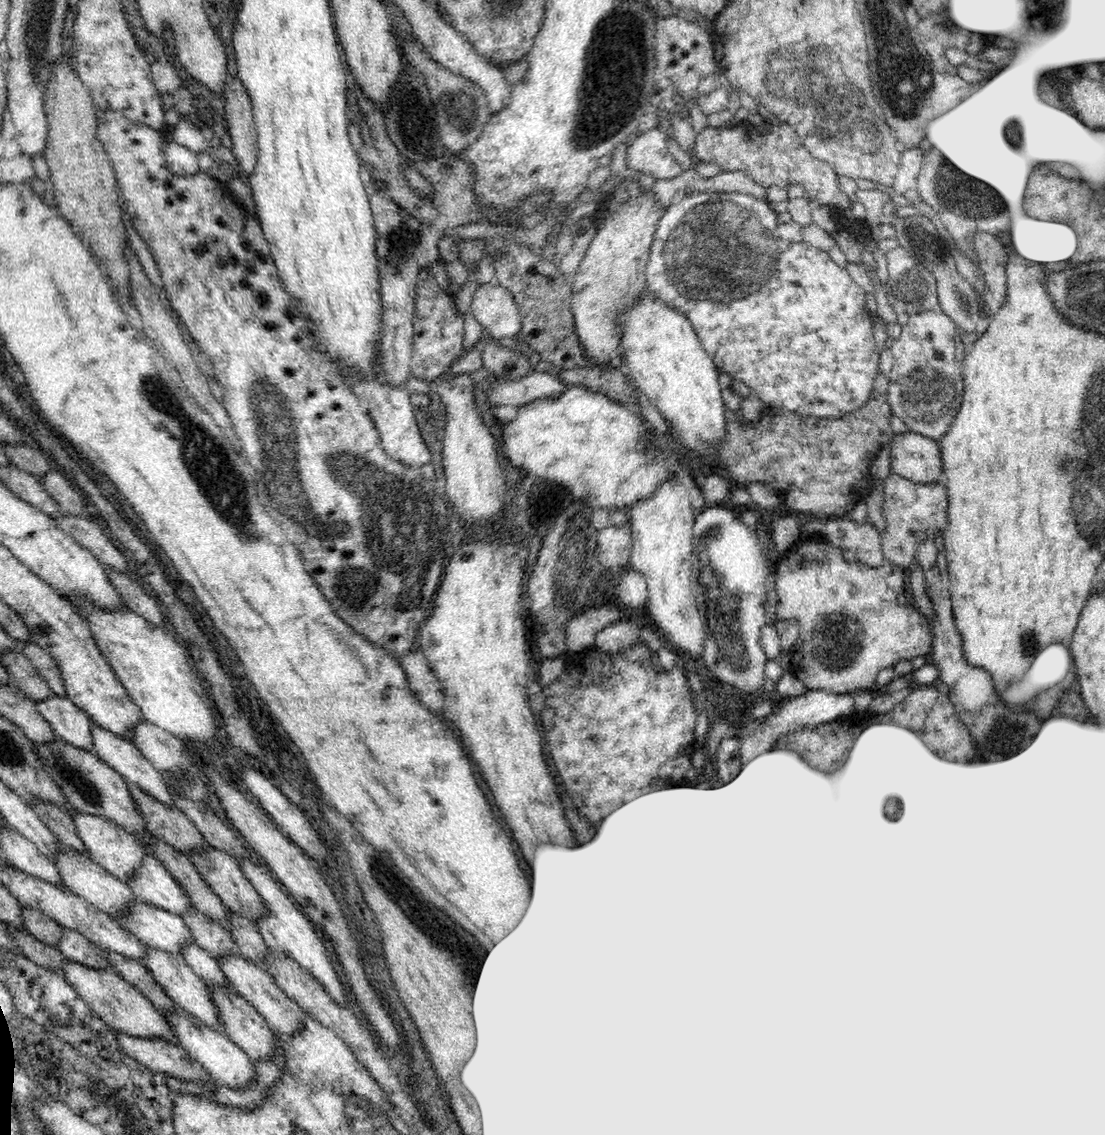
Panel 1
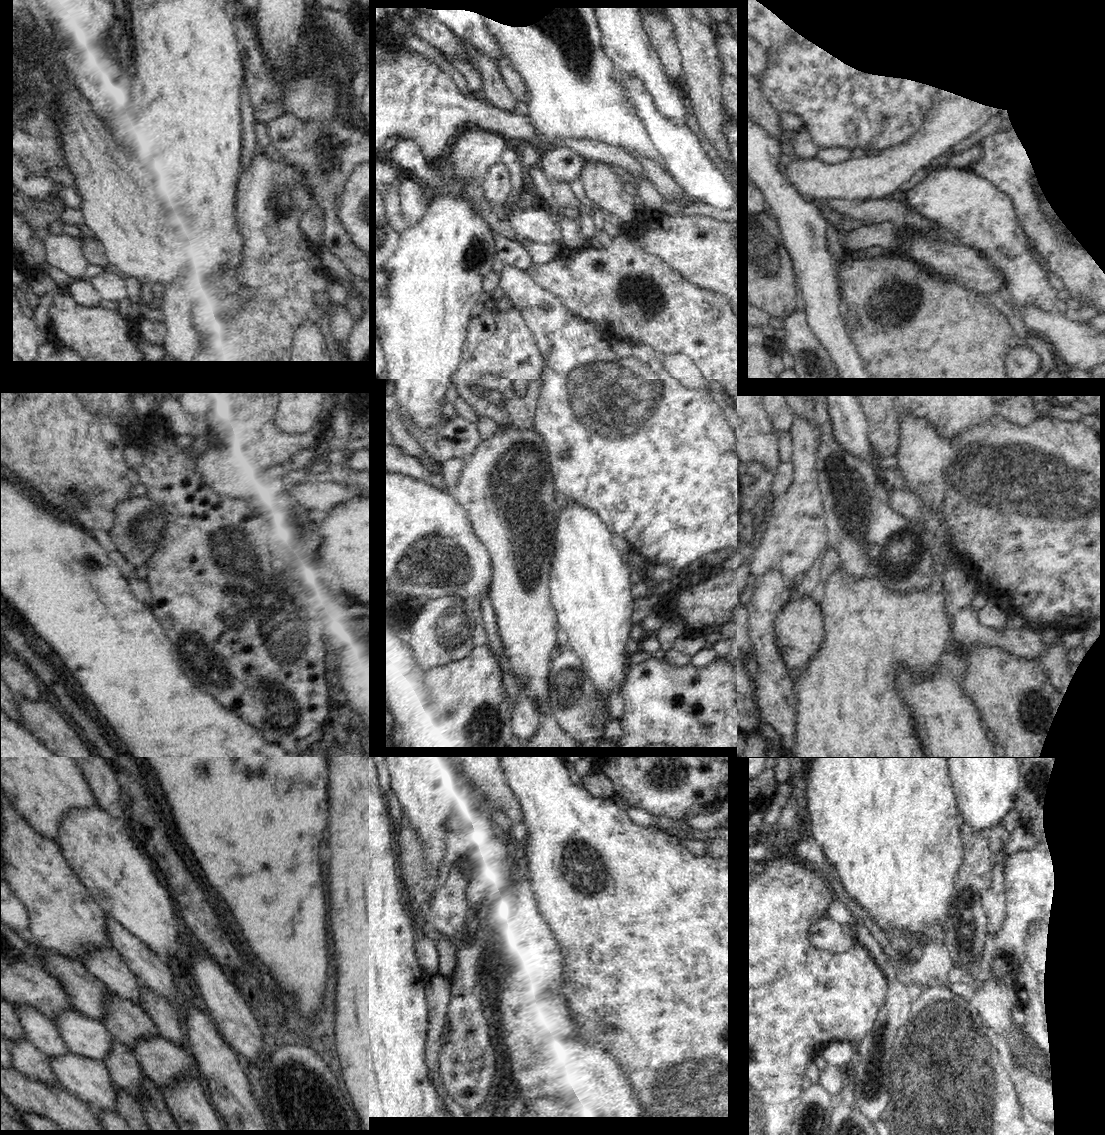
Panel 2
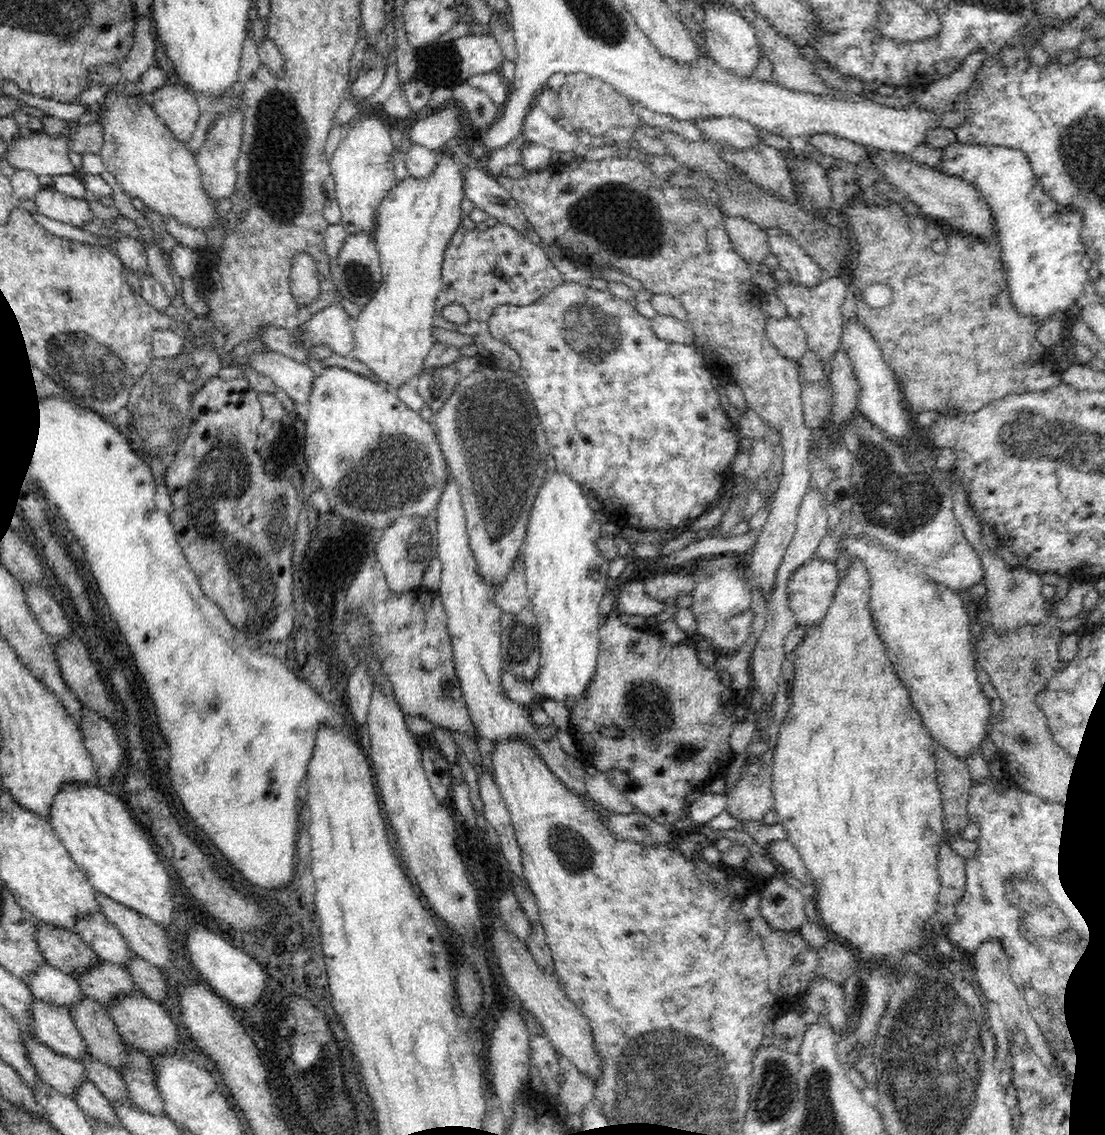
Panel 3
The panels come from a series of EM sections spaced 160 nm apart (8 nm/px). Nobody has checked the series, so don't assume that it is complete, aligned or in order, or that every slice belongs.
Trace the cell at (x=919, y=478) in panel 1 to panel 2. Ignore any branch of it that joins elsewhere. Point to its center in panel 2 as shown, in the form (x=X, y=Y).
(x=799, y=626)

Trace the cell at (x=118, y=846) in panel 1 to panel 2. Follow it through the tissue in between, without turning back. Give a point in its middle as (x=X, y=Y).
(x=41, y=1031)

